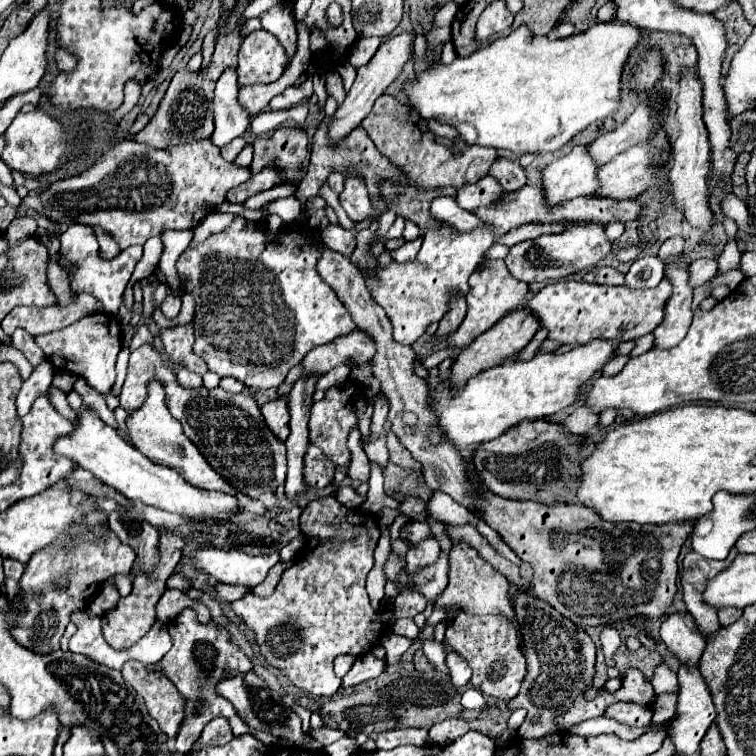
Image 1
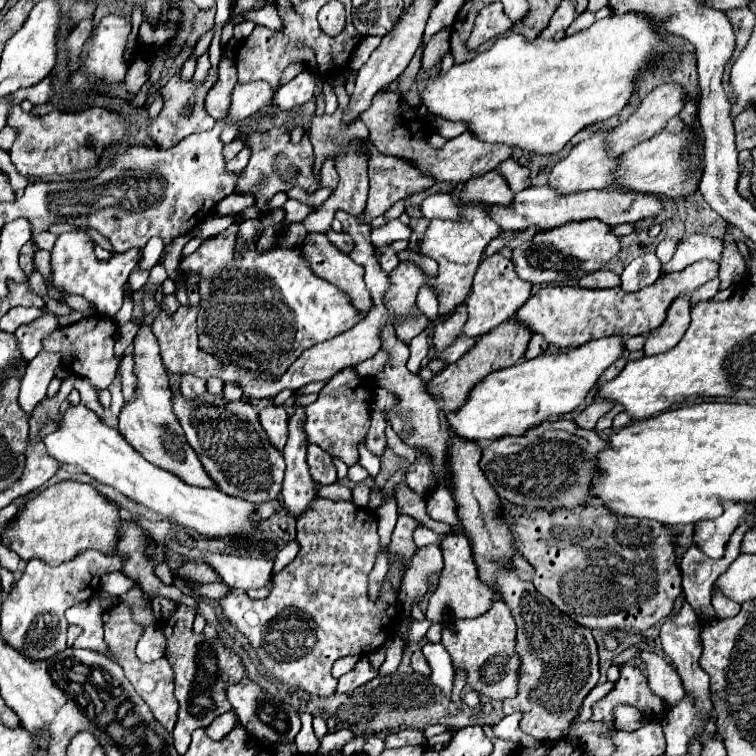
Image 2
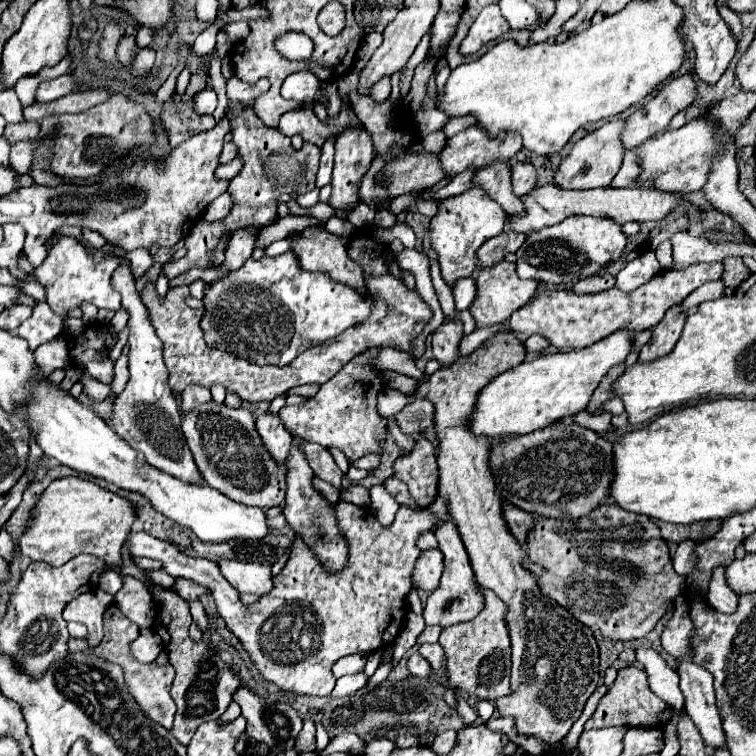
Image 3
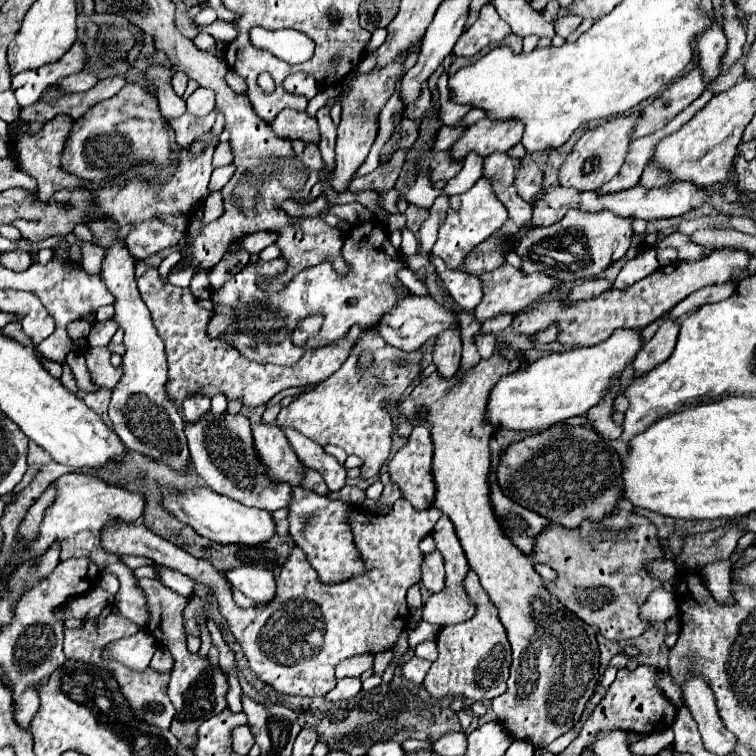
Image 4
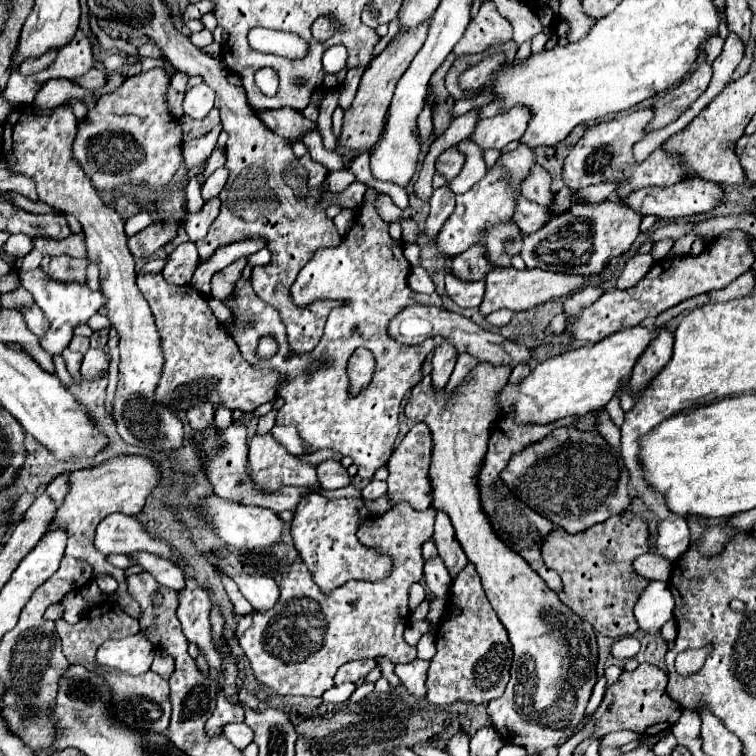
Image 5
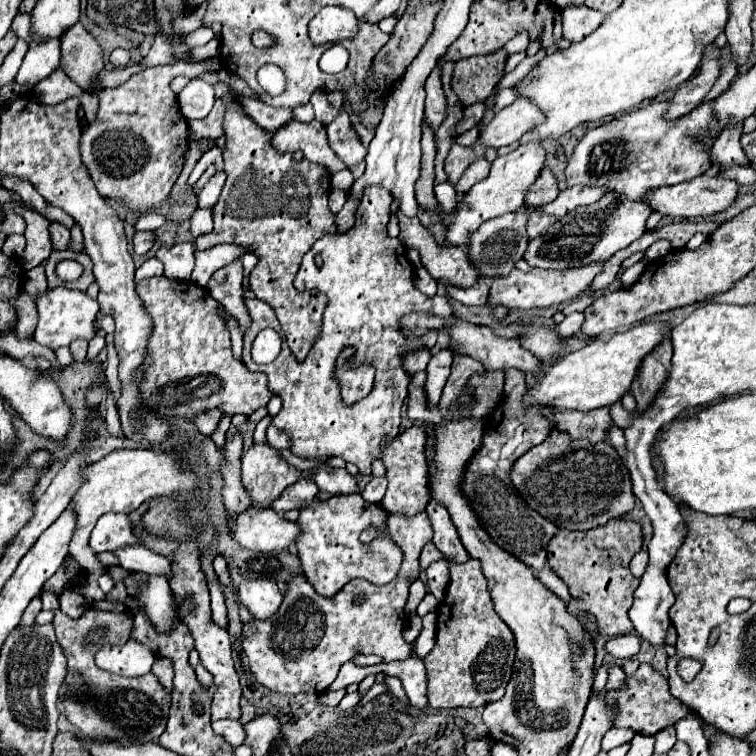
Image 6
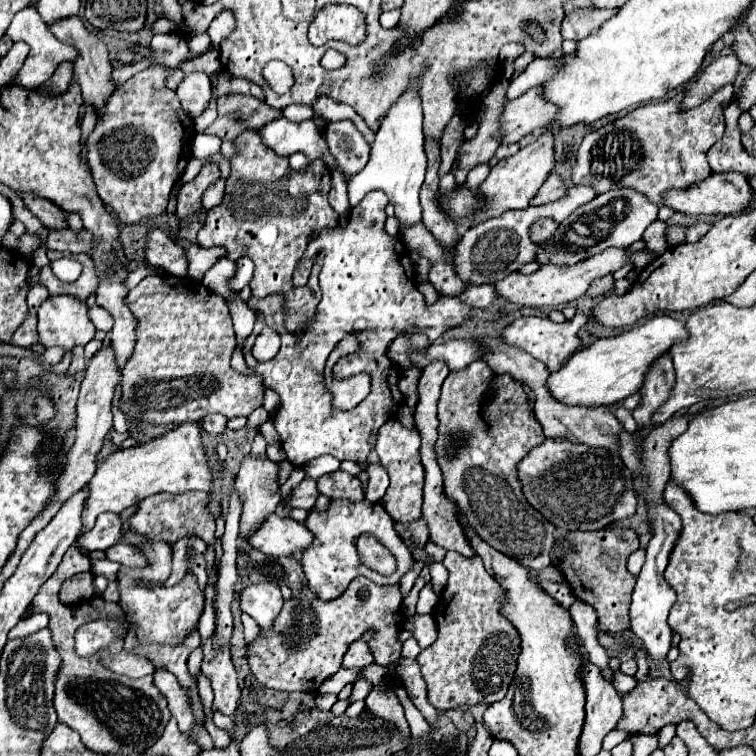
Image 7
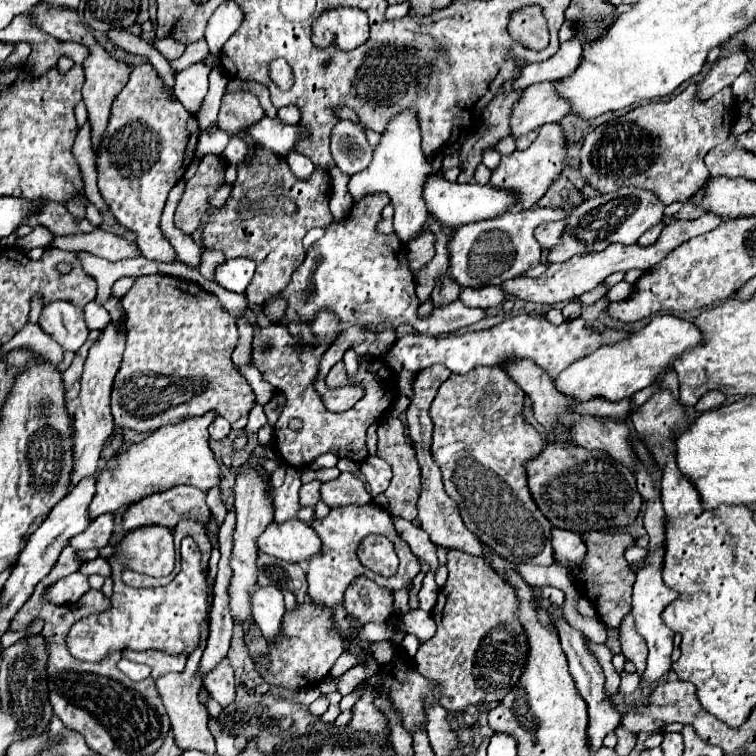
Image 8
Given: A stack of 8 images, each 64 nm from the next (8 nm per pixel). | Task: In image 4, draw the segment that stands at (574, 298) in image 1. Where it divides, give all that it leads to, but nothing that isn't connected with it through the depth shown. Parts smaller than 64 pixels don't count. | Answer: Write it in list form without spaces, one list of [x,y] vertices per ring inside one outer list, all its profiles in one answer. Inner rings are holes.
[[[722,246],[716,248],[710,256],[700,258],[700,260],[676,260],[668,266],[660,266],[654,274],[642,278],[628,290],[616,290],[610,288],[598,298],[578,302],[576,306],[570,304],[560,304],[560,302],[546,302],[542,300],[532,312],[528,314],[518,314],[514,318],[514,330],[518,334],[534,334],[544,330],[548,324],[556,322],[560,326],[558,340],[562,344],[578,344],[578,346],[594,346],[606,340],[614,330],[618,328],[634,328],[642,330],[646,324],[658,320],[662,314],[666,314],[670,308],[674,308],[678,302],[682,302],[686,296],[690,296],[696,290],[702,290],[706,286],[714,284],[726,284],[736,270],[746,270],[750,262],[750,254],[744,248],[732,248],[732,246]]]

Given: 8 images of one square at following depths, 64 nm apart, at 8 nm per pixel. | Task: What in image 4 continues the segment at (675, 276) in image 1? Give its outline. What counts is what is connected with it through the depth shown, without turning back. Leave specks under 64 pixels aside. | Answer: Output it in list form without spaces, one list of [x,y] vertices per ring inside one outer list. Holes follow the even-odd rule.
[[[664,320],[664,324],[658,328],[652,340],[648,340],[642,346],[636,360],[632,362],[634,374],[644,376],[656,366],[660,366],[662,362],[666,362],[676,346],[676,338],[678,338],[678,324],[674,320]]]

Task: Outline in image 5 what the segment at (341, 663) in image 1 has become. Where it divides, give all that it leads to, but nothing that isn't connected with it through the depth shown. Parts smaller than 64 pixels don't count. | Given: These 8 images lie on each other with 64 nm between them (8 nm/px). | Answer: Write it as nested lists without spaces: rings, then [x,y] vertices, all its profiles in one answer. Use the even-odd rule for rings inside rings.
[[[374,659],[355,660],[347,662],[338,670],[338,676],[336,676],[336,686],[344,684],[346,681],[357,682],[361,678],[366,677],[375,668]]]

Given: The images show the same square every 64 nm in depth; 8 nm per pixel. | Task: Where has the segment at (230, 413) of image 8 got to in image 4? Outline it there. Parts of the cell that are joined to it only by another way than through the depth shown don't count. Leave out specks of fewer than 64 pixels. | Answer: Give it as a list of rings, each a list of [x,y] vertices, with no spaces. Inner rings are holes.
[[[156,268],[146,270],[138,278],[138,288],[142,294],[142,300],[146,302],[154,326],[160,332],[160,338],[166,346],[168,356],[168,382],[166,392],[170,400],[176,404],[182,404],[186,398],[204,394],[214,398],[216,394],[224,394],[226,400],[238,400],[242,406],[256,408],[266,404],[274,394],[282,392],[284,388],[292,386],[306,386],[314,382],[326,380],[330,374],[334,374],[342,362],[346,360],[352,344],[358,340],[362,328],[354,328],[348,332],[346,338],[322,346],[318,350],[308,350],[302,360],[294,368],[282,368],[274,364],[256,364],[246,360],[234,346],[226,344],[224,340],[212,340],[208,336],[208,324],[212,318],[210,310],[204,310],[198,304],[198,298],[192,294],[190,288],[178,288],[172,284],[166,284]]]

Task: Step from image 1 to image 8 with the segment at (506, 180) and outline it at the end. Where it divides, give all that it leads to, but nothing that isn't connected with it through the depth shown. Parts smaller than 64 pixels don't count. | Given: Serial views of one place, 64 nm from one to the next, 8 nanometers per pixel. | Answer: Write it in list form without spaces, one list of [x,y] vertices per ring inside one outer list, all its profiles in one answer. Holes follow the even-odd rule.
[[[560,176],[550,186],[550,192],[546,196],[542,196],[542,200],[538,200],[538,206],[540,208],[562,208],[568,214],[572,214],[582,202],[584,202],[584,198],[578,192],[578,188],[574,188],[574,184],[568,178]]]

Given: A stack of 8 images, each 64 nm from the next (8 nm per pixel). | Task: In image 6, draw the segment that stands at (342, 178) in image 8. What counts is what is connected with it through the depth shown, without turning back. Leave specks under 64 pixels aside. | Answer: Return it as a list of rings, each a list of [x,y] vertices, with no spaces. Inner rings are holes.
[[[332,188],[332,192],[330,192],[330,210],[336,214],[338,210],[342,210],[344,202],[346,202],[346,190]]]

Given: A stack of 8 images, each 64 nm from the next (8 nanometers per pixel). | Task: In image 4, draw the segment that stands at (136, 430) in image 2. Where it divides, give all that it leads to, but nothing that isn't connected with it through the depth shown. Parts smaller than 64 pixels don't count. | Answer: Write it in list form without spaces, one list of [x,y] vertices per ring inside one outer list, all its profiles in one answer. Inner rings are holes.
[[[92,214],[86,220],[94,240],[94,246],[104,248],[102,260],[102,282],[108,292],[114,296],[114,322],[120,330],[124,330],[124,356],[122,356],[122,378],[112,392],[110,400],[110,420],[114,424],[114,432],[124,442],[126,448],[138,450],[146,456],[162,460],[170,464],[174,470],[186,470],[190,466],[188,444],[184,436],[184,422],[178,414],[172,400],[166,396],[166,354],[162,338],[152,324],[152,316],[138,292],[136,276],[134,276],[134,258],[130,256],[124,240],[118,238],[120,224],[116,224],[108,216]]]

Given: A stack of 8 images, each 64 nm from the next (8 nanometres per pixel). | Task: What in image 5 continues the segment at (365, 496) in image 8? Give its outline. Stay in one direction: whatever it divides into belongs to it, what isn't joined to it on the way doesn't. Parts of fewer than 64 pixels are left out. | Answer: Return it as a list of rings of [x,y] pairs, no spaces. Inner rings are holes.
[[[326,460],[318,464],[316,474],[318,474],[318,484],[324,490],[336,490],[336,488],[350,486],[350,476],[346,468],[336,460]]]

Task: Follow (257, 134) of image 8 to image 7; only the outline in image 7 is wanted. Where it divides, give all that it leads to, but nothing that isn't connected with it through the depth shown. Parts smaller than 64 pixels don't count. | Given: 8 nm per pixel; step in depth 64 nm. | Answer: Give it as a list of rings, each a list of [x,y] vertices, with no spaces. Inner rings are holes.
[[[276,118],[258,130],[262,142],[278,154],[290,156],[294,152],[304,152],[310,160],[324,160],[328,168],[336,168],[334,158],[328,152],[324,134],[314,128],[312,120],[295,123],[286,118]]]

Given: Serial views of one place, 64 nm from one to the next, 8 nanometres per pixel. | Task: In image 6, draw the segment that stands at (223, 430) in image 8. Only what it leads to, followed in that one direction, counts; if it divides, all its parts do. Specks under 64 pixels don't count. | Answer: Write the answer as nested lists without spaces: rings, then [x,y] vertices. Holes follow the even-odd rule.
[[[210,410],[210,412],[202,412],[202,416],[196,416],[196,418],[194,418],[194,424],[196,424],[196,428],[198,428],[202,434],[210,436],[210,434],[218,428],[220,420],[222,420],[222,412]]]

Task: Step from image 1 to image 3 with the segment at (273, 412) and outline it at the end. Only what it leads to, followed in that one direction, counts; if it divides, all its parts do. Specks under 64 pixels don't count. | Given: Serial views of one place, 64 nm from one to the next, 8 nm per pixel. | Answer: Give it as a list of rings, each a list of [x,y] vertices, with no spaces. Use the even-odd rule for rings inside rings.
[[[262,414],[256,420],[256,430],[262,438],[264,448],[272,456],[272,460],[278,462],[280,466],[286,466],[288,454],[290,454],[290,444],[292,444],[292,434],[282,426],[278,416]]]

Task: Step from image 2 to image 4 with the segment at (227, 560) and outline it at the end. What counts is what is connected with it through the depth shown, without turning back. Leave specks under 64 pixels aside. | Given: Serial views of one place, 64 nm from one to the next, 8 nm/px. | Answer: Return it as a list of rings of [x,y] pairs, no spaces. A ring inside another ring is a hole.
[[[242,566],[228,570],[226,578],[232,586],[252,598],[256,604],[268,604],[276,594],[276,580],[270,570]]]

